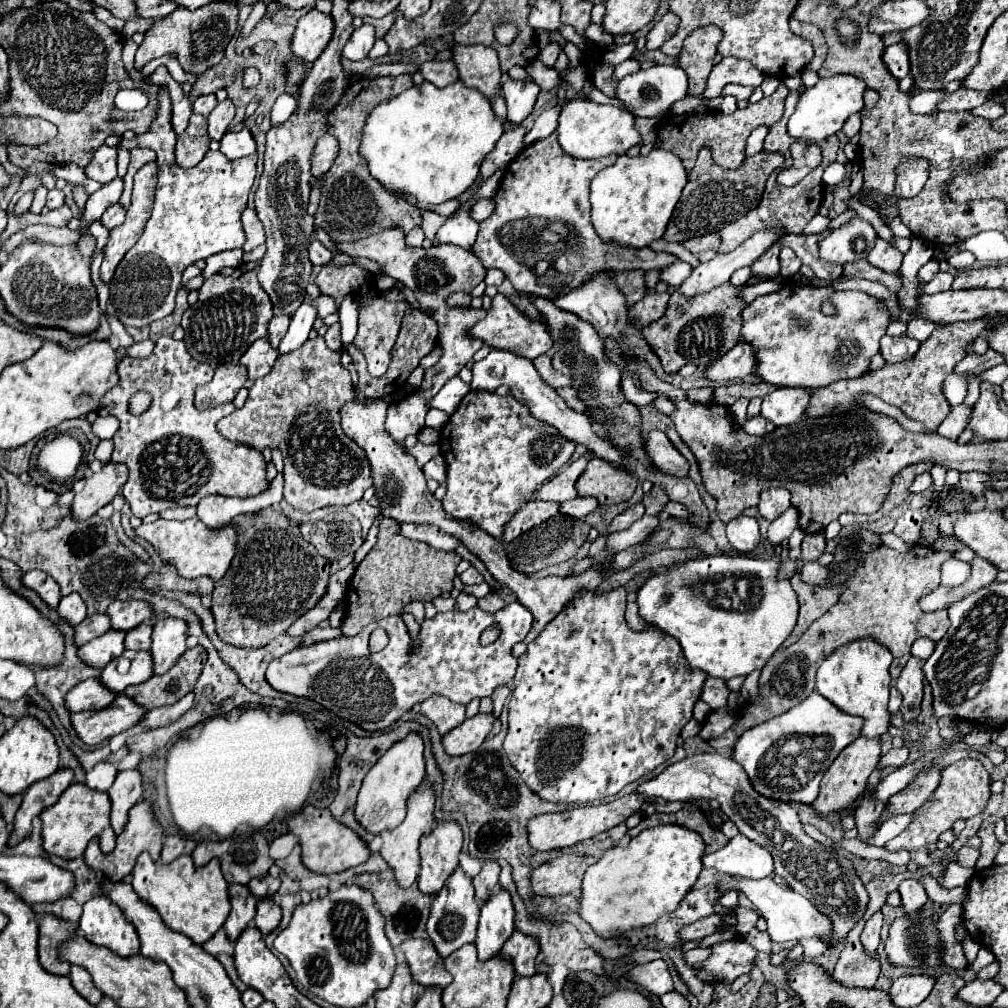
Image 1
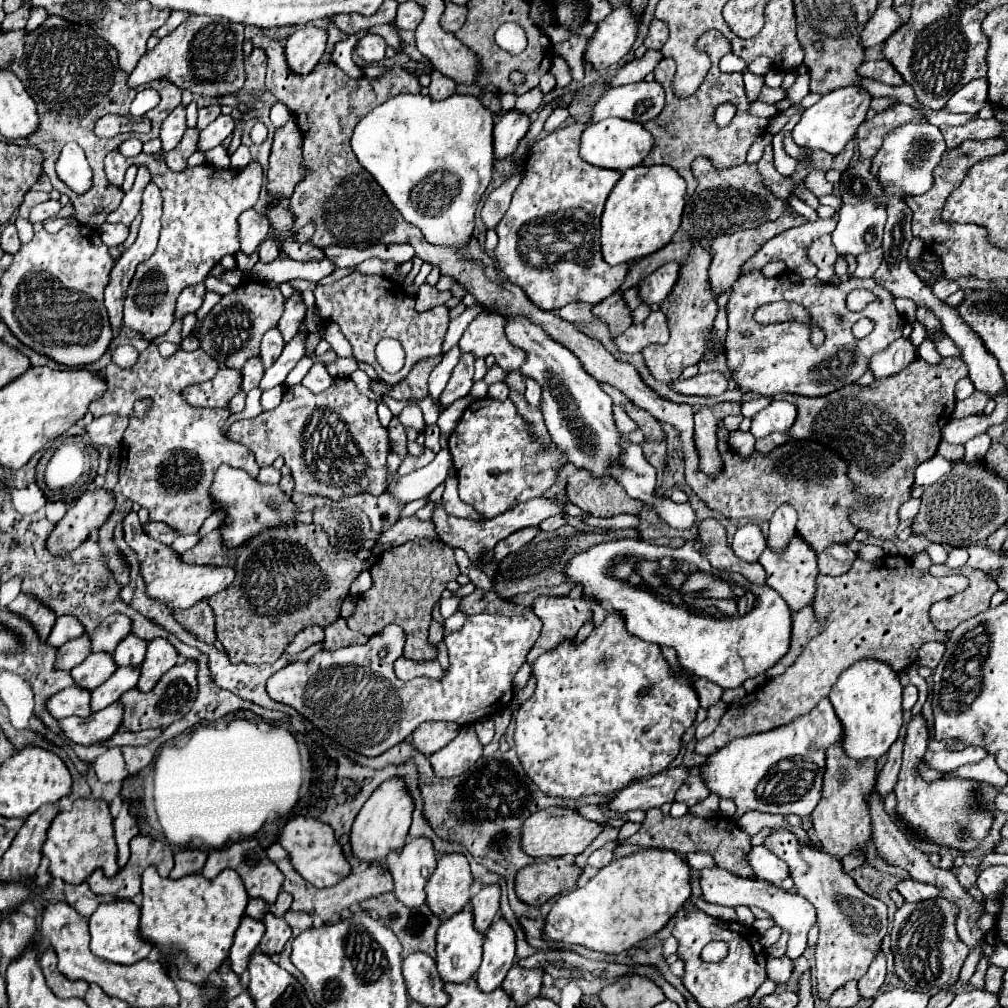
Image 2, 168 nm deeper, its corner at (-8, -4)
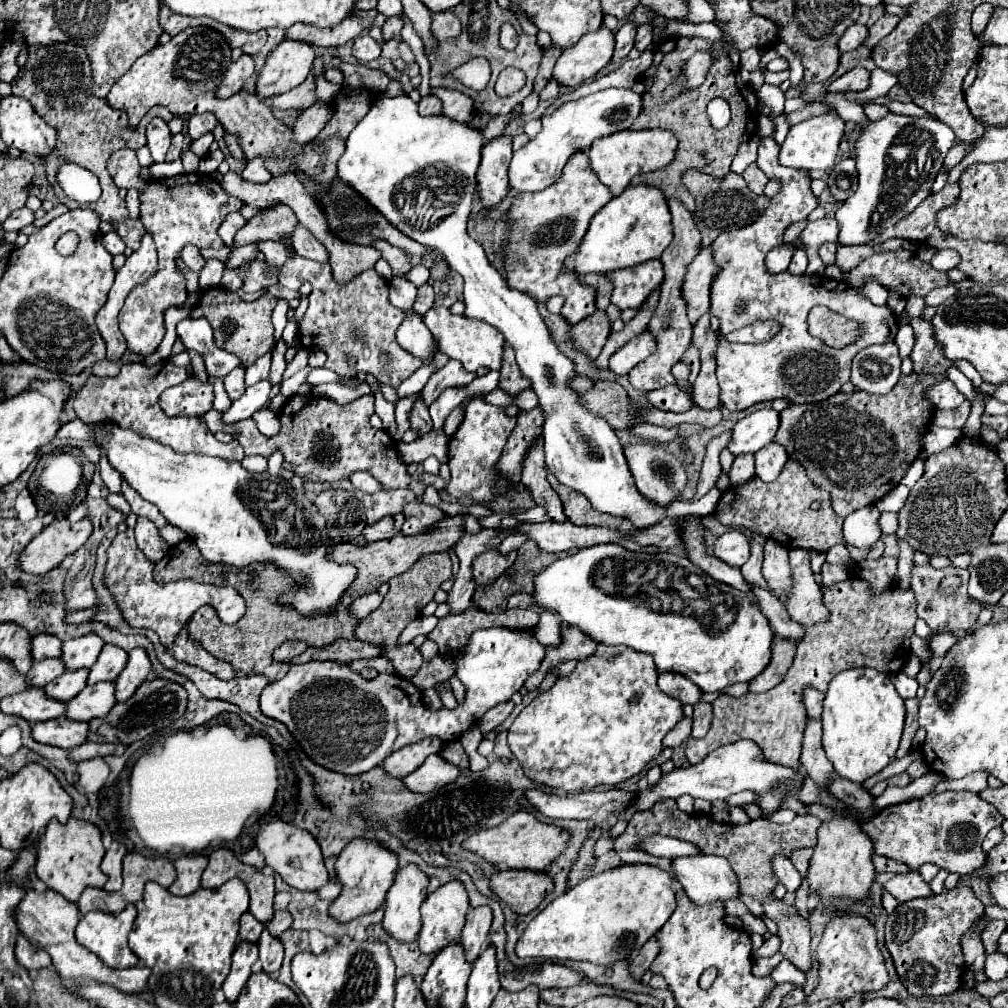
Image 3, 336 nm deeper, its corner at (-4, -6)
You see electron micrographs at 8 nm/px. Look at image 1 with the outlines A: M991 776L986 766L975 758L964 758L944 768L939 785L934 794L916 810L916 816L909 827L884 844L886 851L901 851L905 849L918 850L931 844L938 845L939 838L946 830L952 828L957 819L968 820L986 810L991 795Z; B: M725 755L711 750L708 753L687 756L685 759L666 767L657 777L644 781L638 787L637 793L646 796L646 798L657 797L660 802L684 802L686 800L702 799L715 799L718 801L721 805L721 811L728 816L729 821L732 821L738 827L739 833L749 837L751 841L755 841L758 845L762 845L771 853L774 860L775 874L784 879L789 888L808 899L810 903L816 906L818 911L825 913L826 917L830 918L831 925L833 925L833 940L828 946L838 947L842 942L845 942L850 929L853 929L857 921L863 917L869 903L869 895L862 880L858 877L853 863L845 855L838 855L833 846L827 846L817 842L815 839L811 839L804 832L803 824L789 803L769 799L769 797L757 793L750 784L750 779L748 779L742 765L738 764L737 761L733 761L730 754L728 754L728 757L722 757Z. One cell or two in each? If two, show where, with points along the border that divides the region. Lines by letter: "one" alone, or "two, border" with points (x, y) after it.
A: one
B: one

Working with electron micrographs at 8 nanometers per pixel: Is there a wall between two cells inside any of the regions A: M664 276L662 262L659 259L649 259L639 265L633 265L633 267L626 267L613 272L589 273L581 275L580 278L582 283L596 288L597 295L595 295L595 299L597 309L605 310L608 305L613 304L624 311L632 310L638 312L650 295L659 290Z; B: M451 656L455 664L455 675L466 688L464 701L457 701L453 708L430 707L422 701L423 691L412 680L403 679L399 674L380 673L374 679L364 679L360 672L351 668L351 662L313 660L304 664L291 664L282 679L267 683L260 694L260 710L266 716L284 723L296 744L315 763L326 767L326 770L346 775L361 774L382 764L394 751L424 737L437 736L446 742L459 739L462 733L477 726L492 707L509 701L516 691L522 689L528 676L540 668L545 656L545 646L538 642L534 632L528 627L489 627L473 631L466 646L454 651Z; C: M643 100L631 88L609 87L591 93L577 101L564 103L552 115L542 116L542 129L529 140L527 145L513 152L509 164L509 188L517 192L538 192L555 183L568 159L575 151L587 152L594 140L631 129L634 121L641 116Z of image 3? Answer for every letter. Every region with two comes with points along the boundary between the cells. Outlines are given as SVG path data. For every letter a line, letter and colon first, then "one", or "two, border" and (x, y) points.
A: two, border (607, 272), (606, 274), (612, 283), (609, 297), (611, 303)
B: one
C: one

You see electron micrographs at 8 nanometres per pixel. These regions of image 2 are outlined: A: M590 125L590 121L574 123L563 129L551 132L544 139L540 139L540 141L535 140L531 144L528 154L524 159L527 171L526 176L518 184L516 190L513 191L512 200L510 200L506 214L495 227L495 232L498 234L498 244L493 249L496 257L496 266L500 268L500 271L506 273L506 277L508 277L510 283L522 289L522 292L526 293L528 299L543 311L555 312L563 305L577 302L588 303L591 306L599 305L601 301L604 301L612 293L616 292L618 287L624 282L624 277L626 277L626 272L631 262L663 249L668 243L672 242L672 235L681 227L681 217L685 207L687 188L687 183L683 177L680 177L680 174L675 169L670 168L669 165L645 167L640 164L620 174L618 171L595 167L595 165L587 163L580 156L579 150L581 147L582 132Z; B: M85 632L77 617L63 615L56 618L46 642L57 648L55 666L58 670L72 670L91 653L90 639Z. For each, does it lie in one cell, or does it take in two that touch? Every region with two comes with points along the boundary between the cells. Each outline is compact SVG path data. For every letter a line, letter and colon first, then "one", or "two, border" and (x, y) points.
A: two, border (621, 174), (607, 196), (600, 215), (599, 245), (601, 256), (609, 264), (628, 264)
B: two, border (84, 634), (72, 637), (57, 648)

